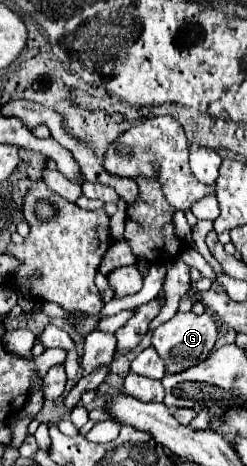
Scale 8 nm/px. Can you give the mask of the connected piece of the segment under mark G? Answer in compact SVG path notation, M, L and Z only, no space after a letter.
M177 312L171 320L161 324L153 332L153 348L165 362L167 374L179 374L183 370L203 362L209 356L209 352L213 350L215 340L217 340L217 326L213 322L213 316L209 316L209 314L195 316L193 312L187 312L187 314Z

